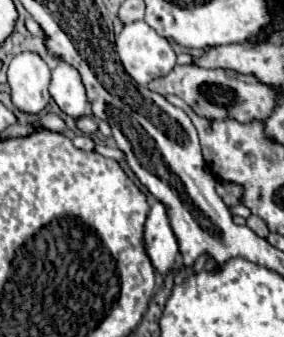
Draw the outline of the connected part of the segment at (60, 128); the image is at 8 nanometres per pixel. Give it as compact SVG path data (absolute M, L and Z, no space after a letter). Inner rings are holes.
M51 112L39 116L39 124L41 124L43 128L47 128L47 130L55 130L55 132L65 132L65 130L67 130L65 122L63 122L57 114L51 114Z

